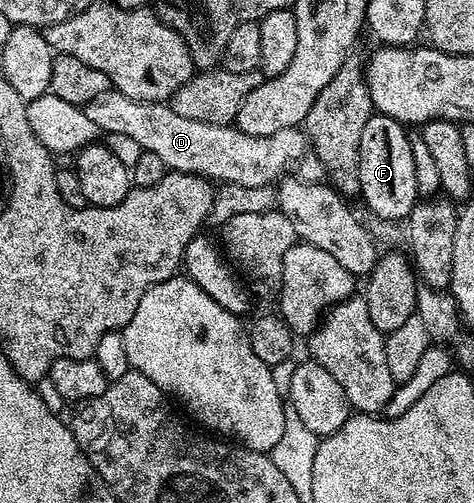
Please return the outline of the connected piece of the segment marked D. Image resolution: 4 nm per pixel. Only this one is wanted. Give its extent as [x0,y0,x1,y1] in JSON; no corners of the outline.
[83,87,311,187]

